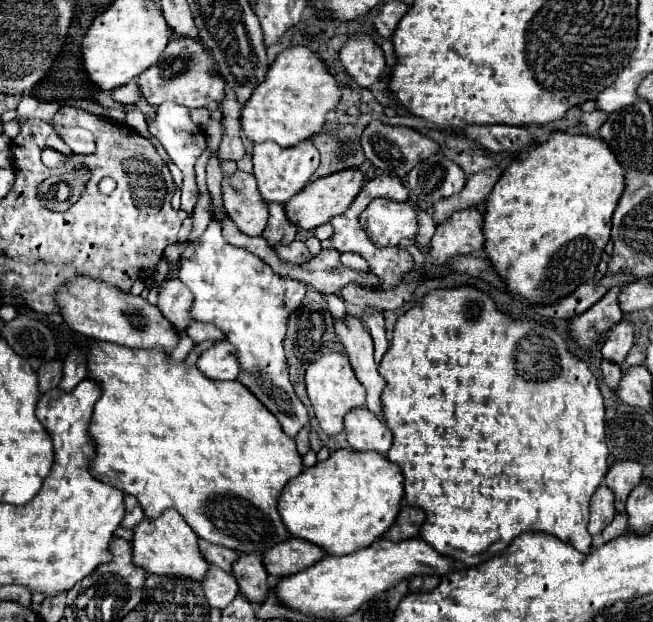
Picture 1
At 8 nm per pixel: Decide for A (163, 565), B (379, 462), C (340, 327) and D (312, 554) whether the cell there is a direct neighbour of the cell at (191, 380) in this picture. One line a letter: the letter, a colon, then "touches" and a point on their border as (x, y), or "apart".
A: touches (180, 515)
B: touches (277, 507)
C: apart
D: touches (275, 544)

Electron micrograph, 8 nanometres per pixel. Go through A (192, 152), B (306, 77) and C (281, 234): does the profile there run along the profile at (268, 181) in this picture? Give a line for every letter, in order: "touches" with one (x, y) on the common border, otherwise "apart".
A: apart
B: touches (280, 145)
C: touches (275, 203)

